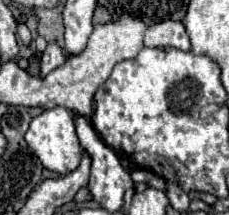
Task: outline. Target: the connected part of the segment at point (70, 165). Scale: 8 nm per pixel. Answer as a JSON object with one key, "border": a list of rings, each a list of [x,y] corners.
{"border":[[[66,107],[46,109],[38,117],[34,117],[30,123],[30,129],[26,133],[26,143],[34,151],[34,155],[40,159],[40,163],[58,175],[66,175],[66,173],[74,171],[84,155],[82,145],[78,143],[78,137],[74,131],[72,111]]]}

